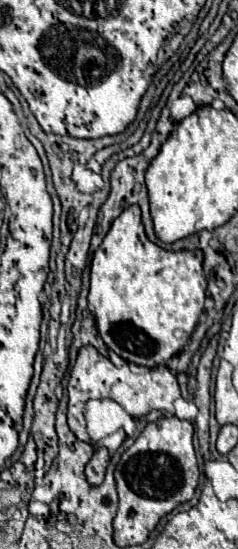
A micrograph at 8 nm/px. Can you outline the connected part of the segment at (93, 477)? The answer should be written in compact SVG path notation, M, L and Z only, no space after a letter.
M104 447L94 453L92 461L86 465L86 479L90 485L100 485L104 481L108 461L110 461L110 457L108 457L108 451Z

